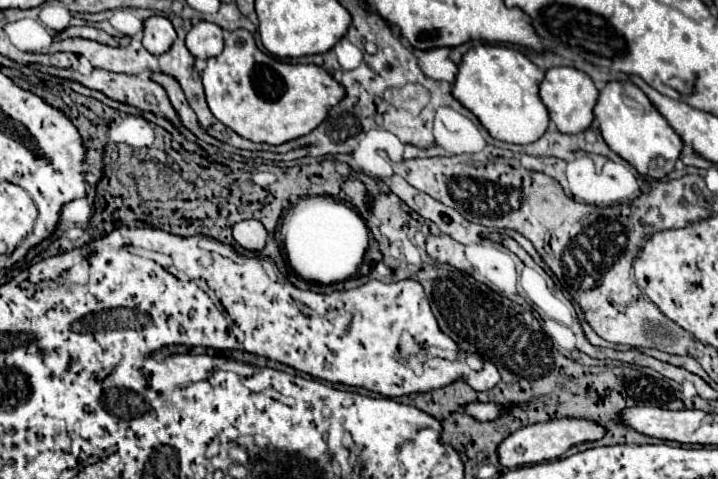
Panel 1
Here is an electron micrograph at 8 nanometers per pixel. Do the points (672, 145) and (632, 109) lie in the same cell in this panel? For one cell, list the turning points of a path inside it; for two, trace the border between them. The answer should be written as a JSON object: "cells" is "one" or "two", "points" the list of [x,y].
{"cells":"one","points":[[664,147]]}

